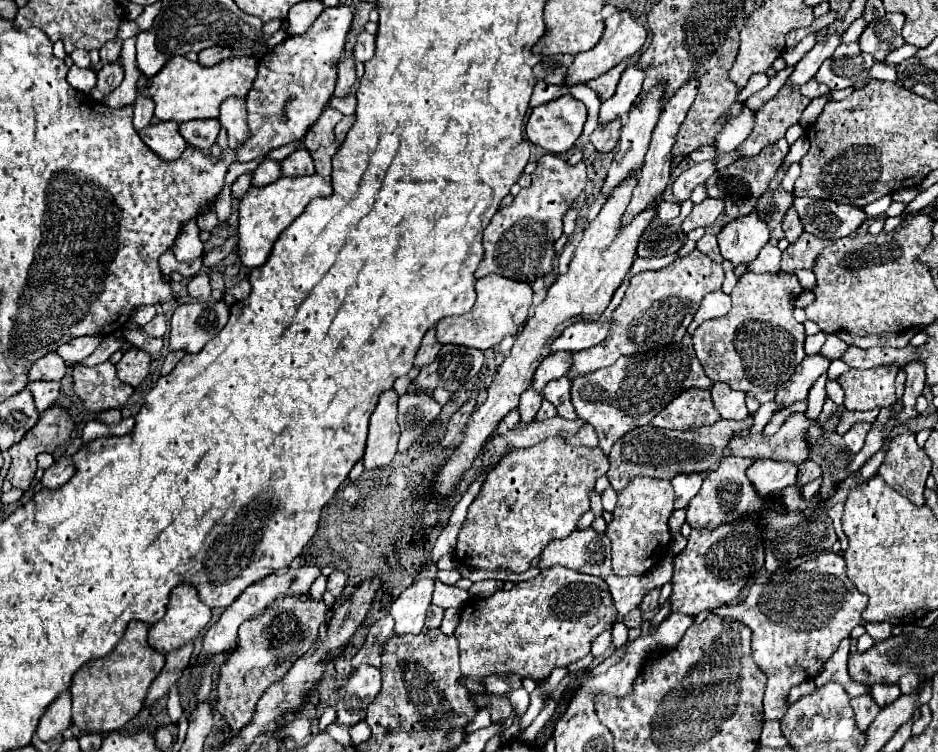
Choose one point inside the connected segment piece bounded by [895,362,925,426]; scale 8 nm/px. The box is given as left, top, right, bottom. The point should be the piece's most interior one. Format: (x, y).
(915, 382)

